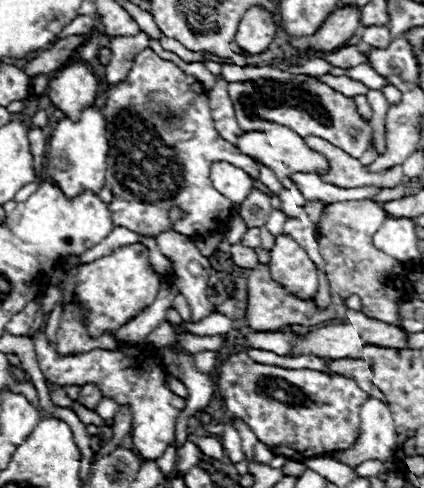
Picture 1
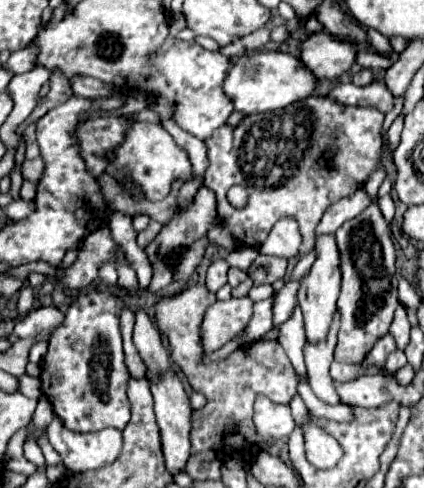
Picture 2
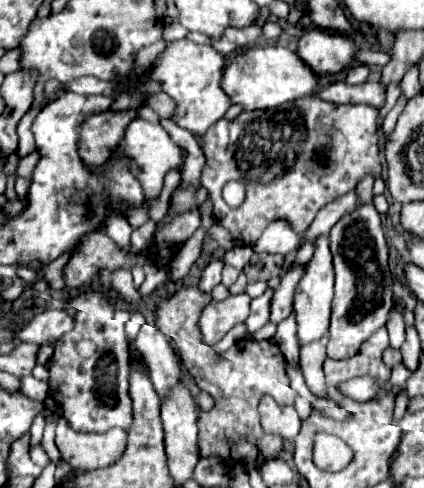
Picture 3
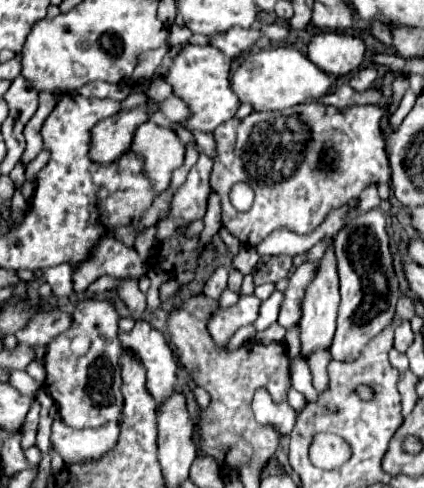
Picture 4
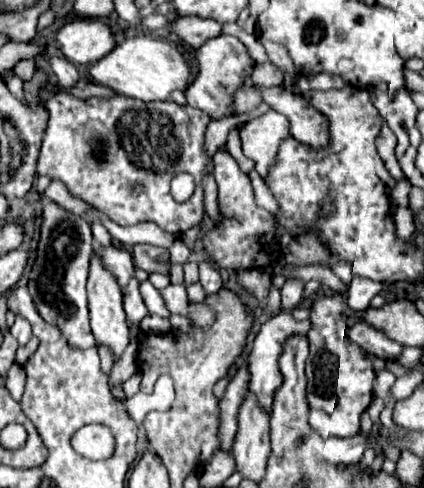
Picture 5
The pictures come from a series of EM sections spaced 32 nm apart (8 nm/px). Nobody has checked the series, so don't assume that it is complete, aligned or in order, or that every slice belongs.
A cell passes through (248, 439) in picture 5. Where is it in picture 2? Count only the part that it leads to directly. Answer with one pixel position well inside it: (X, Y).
(173, 407)

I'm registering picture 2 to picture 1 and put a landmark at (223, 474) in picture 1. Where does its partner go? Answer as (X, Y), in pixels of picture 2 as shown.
(3, 322)

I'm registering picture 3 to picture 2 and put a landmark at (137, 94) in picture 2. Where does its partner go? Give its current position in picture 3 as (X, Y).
(131, 91)

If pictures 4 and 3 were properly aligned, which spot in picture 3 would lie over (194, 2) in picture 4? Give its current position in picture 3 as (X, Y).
(188, 0)

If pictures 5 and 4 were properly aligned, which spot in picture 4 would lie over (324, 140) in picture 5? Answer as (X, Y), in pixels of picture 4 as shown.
(101, 150)

